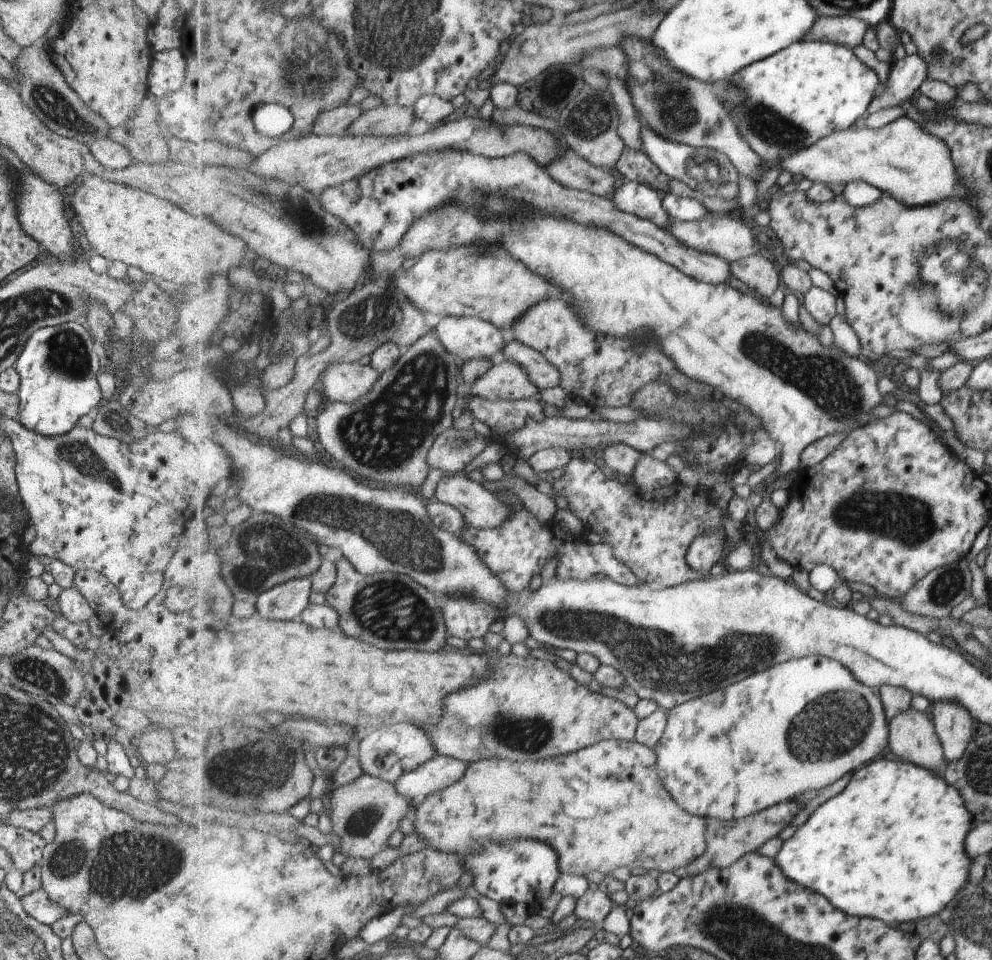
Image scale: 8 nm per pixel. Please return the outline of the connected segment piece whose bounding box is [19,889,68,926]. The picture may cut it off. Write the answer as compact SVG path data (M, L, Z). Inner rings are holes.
M43 889L33 891L26 896L19 893L19 896L23 910L39 924L50 926L55 920L68 915L68 912L62 906L49 900Z

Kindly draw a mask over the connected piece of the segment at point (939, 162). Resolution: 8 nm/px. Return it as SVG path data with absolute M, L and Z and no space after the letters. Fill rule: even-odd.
M905 114L878 129L853 128L830 134L817 144L783 159L779 172L783 170L791 176L800 174L814 183L863 181L898 199L906 207L922 207L947 198L967 202L968 196L968 188L959 186L960 178L949 147Z

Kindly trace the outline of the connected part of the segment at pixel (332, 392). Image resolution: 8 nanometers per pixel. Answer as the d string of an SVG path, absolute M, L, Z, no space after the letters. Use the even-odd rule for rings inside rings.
M361 362L331 363L322 380L325 394L330 401L351 404L364 397L379 380L381 373L371 364Z

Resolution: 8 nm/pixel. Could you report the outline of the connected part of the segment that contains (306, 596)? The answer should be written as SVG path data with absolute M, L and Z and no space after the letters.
M312 577L293 579L257 595L255 608L262 618L293 621L310 605Z

